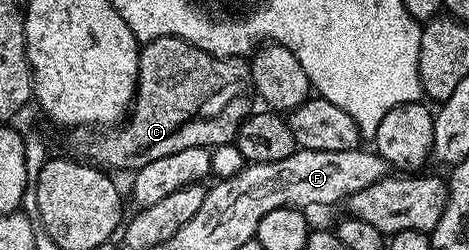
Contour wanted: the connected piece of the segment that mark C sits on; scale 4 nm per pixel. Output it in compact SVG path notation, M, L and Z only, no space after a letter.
M160 37L147 41L137 58L137 91L127 120L120 127L110 128L110 133L104 135L93 133L94 130L89 127L74 128L72 132L77 136L77 142L72 148L79 145L113 145L113 163L108 168L113 171L136 171L155 159L175 155L175 151L187 151L187 147L227 145L236 138L239 127L251 112L249 93L251 97L249 67L244 60L212 57L181 37Z

